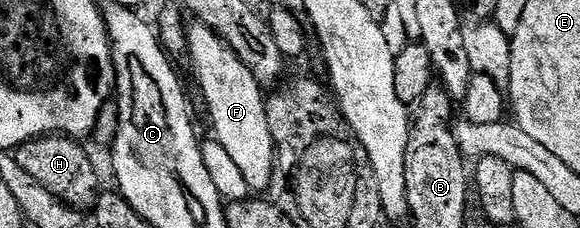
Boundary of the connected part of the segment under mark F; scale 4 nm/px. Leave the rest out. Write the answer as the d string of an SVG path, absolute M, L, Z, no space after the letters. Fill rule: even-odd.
M195 20L186 27L187 40L185 43L186 57L191 57L191 70L195 73L195 82L199 85L199 90L203 93L203 98L207 101L207 114L211 117L211 126L215 129L213 138L224 146L229 152L230 159L237 164L238 171L245 176L245 183L251 192L257 190L266 191L271 185L273 168L275 167L275 145L271 139L271 129L267 123L267 103L265 101L265 90L253 72L241 64L238 56L228 48L207 27Z

